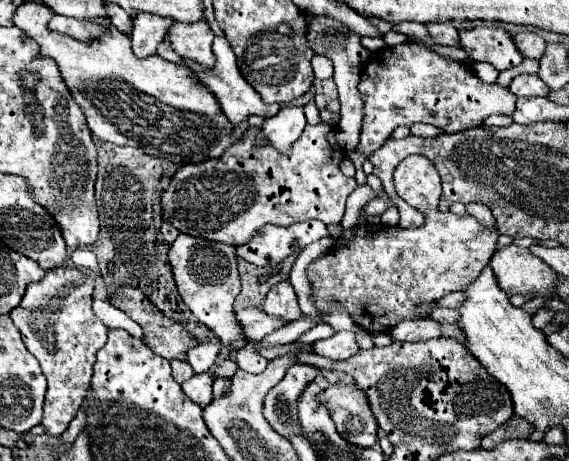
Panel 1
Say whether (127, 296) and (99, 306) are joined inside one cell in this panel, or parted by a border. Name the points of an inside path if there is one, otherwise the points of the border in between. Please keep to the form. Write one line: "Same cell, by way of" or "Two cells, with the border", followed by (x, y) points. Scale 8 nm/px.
Two cells, with the border (109, 301), (114, 307), (121, 309), (130, 319), (133, 319), (142, 327), (143, 336)

